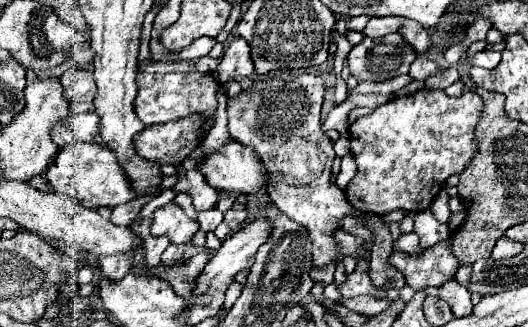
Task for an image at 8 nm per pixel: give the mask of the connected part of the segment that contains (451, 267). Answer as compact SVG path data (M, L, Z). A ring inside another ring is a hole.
M446 241L438 243L432 249L426 249L418 257L394 251L390 253L388 263L396 267L404 275L406 285L410 285L416 291L444 285L452 279L454 271L458 269L458 259L452 255Z

